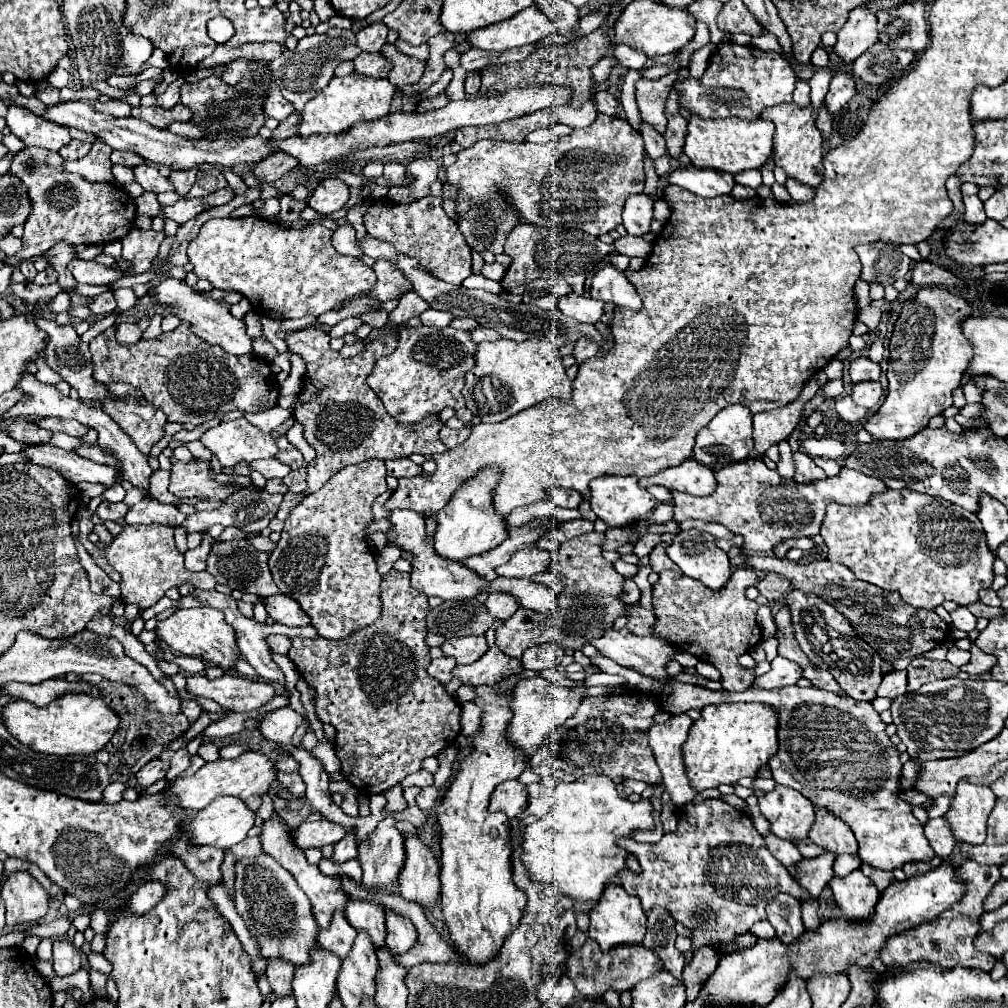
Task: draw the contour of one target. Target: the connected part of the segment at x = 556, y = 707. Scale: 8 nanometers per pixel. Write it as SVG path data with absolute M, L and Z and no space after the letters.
M540 675L534 677L526 677L518 683L518 687L514 689L514 698L510 703L513 711L513 717L510 721L510 729L508 729L508 741L522 747L526 751L526 755L534 753L534 745L542 743L544 737L552 731L552 727L562 725L568 717L574 715L574 711L578 709L578 705L582 703L584 695L576 693L572 687L566 685L556 685Z

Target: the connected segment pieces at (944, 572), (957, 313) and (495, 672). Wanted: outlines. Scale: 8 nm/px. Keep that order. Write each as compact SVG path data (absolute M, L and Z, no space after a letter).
M888 489L874 493L864 507L830 505L826 509L820 535L828 547L828 561L846 565L858 579L868 581L876 587L898 591L902 599L912 607L936 609L944 601L954 601L966 607L978 601L978 591L988 589L994 577L994 555L986 545L986 535L982 531L980 519L958 505L950 505L948 501L926 497L908 489Z
M924 287L916 299L906 301L894 325L888 357L888 395L880 409L864 423L874 439L908 439L928 427L934 415L952 405L952 391L972 359L972 347L962 335L962 321L970 317L970 305L942 287Z
M497 621L486 635L488 641L488 651L474 661L472 665L458 665L454 667L452 675L458 677L464 685L494 685L502 679L502 675L512 675L512 673L522 673L522 663L518 659L502 655L502 651L496 647L495 631L502 621Z

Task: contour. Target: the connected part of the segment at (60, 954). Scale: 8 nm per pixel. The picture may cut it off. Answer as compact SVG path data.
M54 941L54 959L52 959L54 973L58 977L70 975L72 971L80 969L80 953L72 947L70 941Z

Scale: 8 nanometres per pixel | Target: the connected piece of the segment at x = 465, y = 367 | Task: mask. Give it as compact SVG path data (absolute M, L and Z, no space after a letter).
M404 327L400 331L400 343L388 357L378 359L368 385L382 399L386 411L400 423L414 423L426 415L440 413L444 407L464 407L462 387L464 375L474 367L476 345L468 331L452 327L430 329L430 327Z

